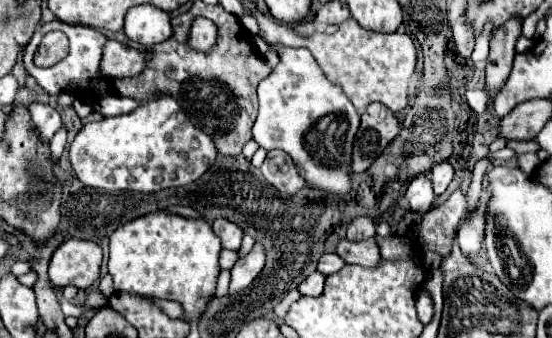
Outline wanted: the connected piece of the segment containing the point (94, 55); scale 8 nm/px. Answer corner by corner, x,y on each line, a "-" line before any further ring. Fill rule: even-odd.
59,19
57,21
49,21
49,23
39,25
39,29
31,37
29,45
25,47
23,65
25,65
27,73
37,81
37,85
41,89
45,89
49,95
57,95
57,93
67,91
67,93
73,93
77,99
83,99
83,101
89,101
89,103
97,103
99,99
103,99
107,95
115,95
115,89
113,89
111,81
101,73
101,57
103,57
103,47
105,47
107,41
109,39
97,29
79,27
79,25
67,25
67,23
59,21
-
49,31
65,31
65,35
69,37
69,55
63,61
59,61
57,65
41,69
41,67
35,67
33,55
37,53
39,45
41,45
41,39

